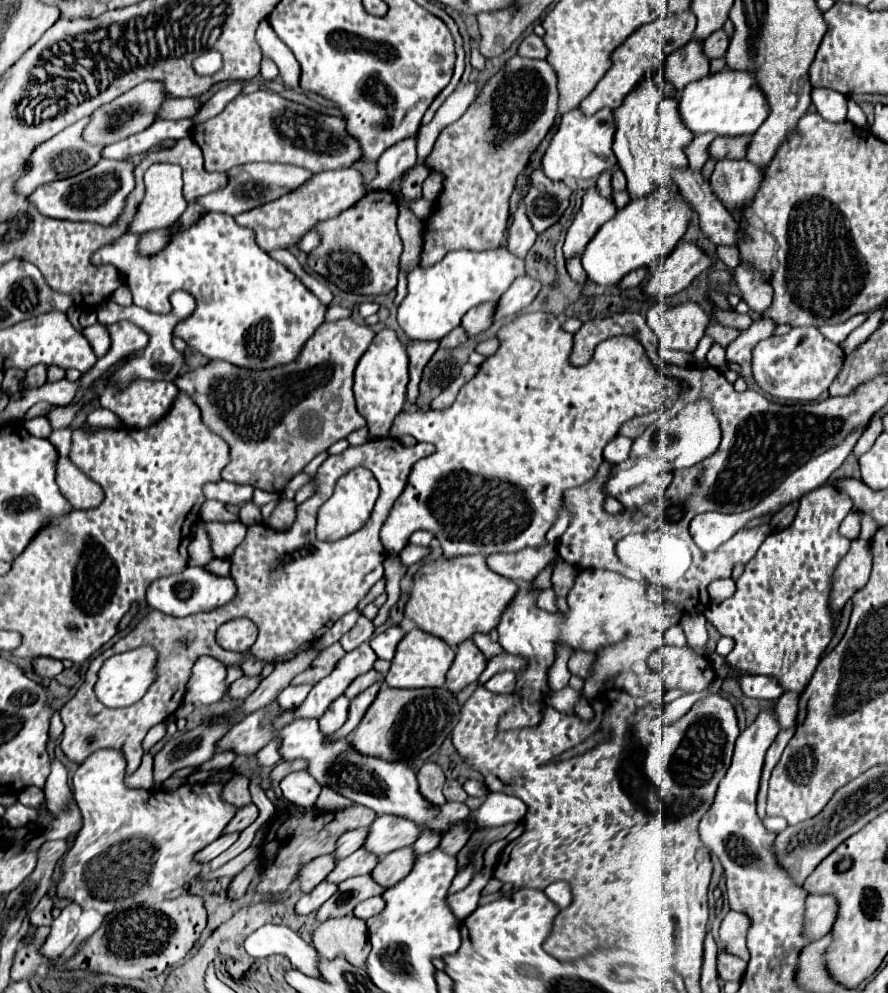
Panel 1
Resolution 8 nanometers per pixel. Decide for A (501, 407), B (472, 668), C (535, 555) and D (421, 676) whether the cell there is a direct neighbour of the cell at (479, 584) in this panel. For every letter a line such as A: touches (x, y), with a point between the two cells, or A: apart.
A: touches (463, 555)
B: touches (462, 642)
C: touches (498, 573)
D: touches (436, 636)

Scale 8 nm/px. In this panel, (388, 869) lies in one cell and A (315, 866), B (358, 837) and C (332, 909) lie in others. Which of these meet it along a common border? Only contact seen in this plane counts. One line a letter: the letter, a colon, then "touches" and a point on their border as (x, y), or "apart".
A: apart
B: apart
C: touches (377, 881)

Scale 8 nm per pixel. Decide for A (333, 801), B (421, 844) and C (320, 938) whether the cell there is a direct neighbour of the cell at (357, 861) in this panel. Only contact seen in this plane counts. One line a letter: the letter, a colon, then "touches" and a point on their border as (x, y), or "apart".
A: apart
B: apart
C: apart

